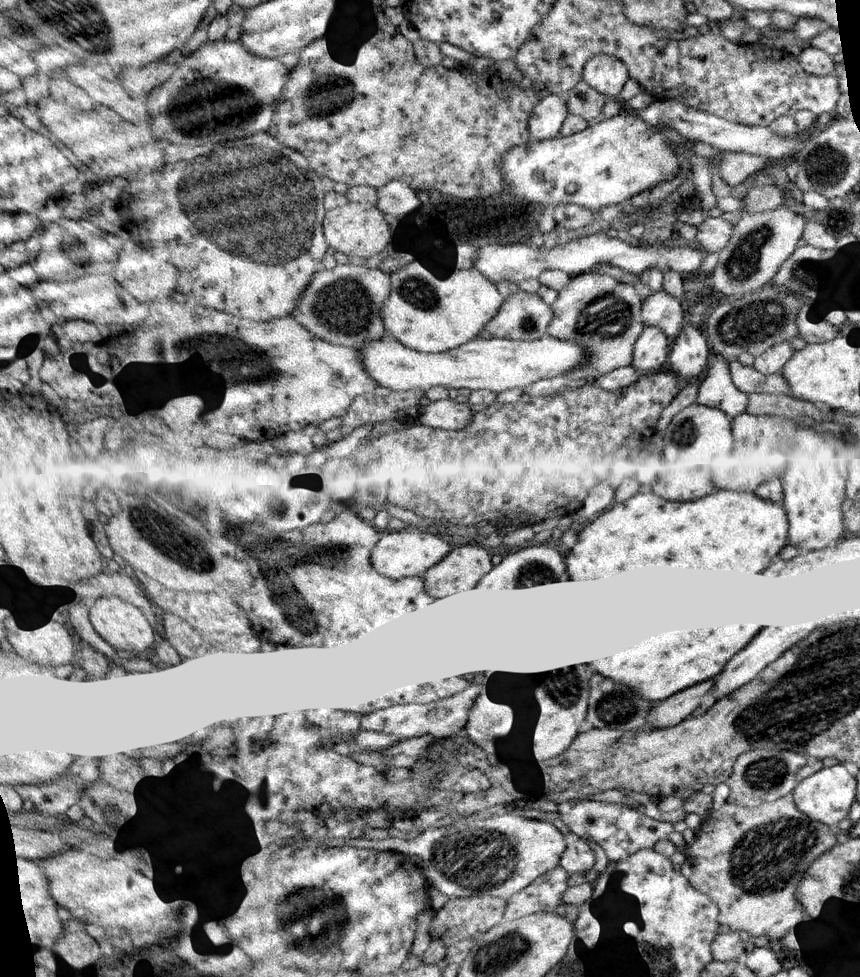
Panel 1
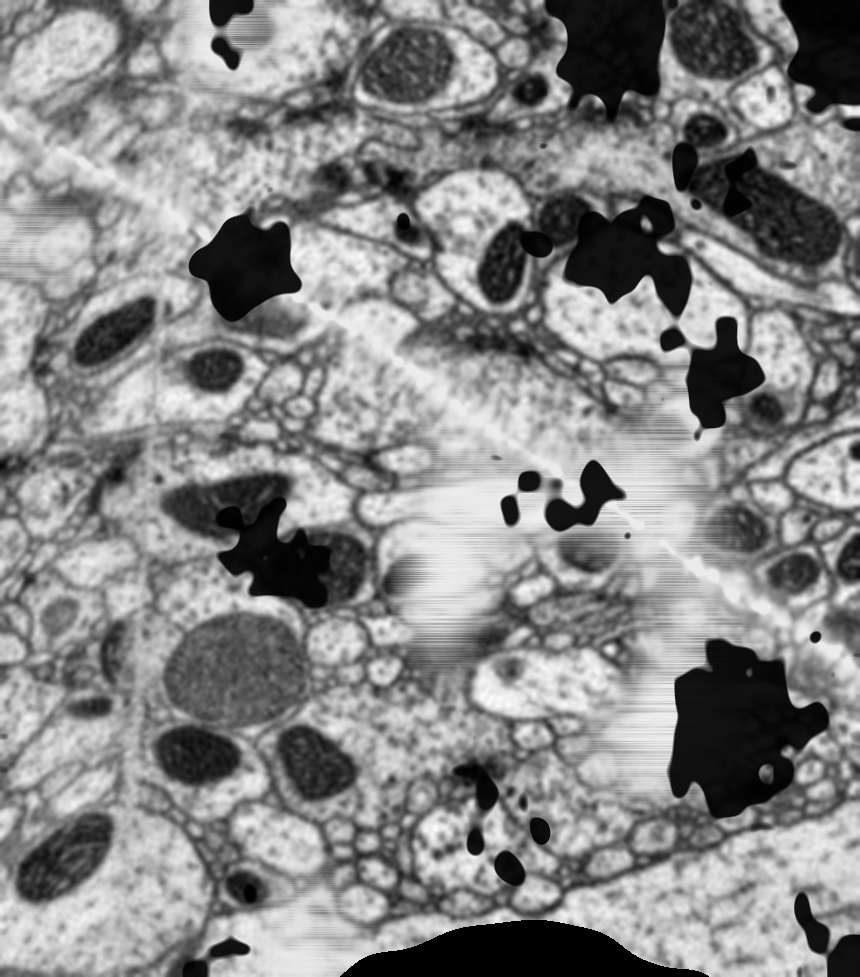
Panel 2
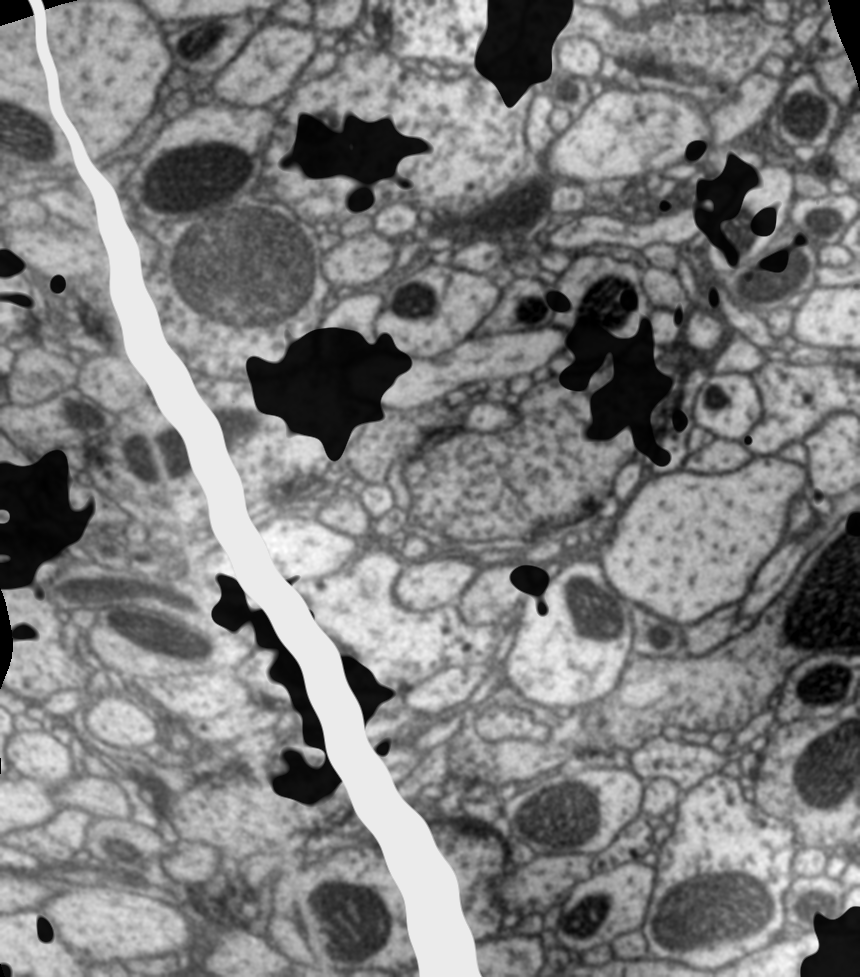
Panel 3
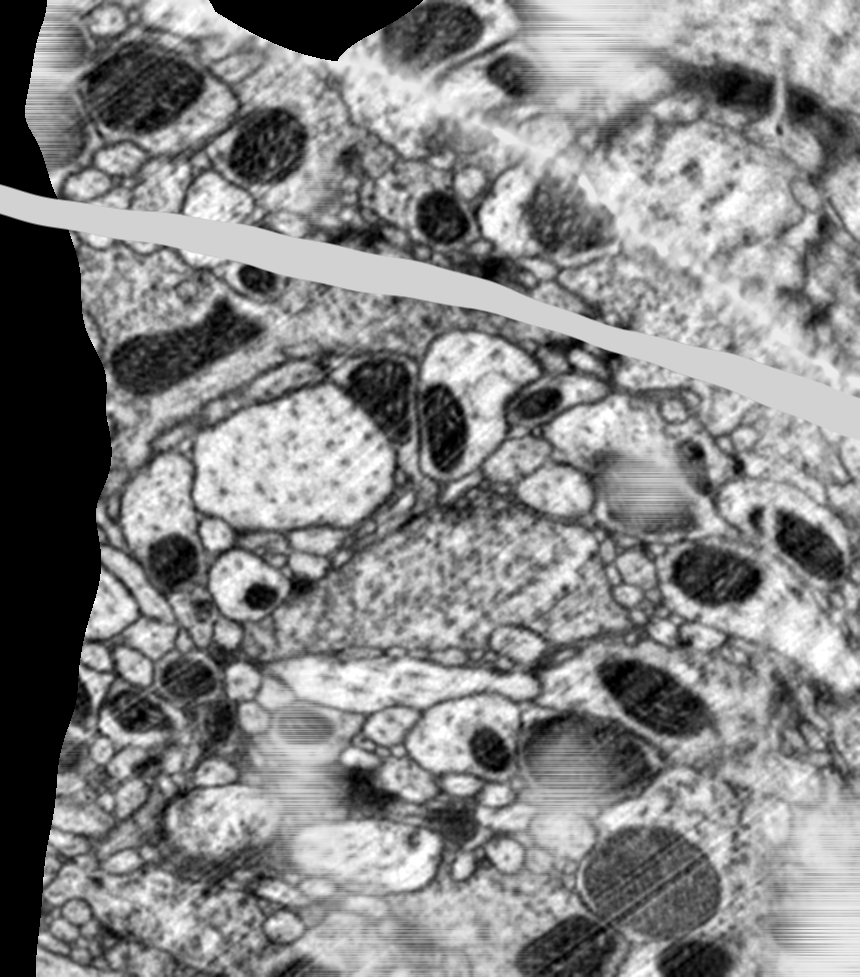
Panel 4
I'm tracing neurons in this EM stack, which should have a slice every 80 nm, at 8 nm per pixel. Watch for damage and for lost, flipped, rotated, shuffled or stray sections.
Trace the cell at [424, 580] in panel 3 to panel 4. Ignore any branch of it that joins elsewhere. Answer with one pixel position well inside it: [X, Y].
[556, 489]

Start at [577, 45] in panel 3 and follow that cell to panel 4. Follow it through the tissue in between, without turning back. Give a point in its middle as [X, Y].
[282, 925]

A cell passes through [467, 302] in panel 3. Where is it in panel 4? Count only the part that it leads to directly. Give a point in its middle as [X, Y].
[477, 735]

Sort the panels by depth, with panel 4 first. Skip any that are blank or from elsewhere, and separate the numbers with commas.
4, 2, 1, 3

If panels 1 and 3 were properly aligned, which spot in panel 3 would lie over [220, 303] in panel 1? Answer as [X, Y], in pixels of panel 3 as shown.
[229, 371]

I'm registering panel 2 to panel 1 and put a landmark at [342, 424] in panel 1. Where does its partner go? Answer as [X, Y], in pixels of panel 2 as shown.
[312, 451]

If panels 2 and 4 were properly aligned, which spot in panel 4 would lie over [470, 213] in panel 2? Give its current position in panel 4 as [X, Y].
[490, 375]

